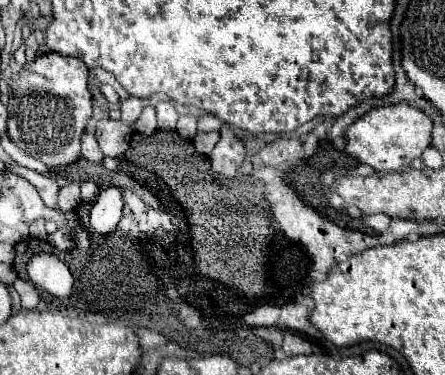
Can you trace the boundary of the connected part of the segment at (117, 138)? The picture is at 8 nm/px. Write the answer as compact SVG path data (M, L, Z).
M102 119L96 129L96 139L106 157L120 157L128 149L130 135L132 135L132 127L112 119Z

